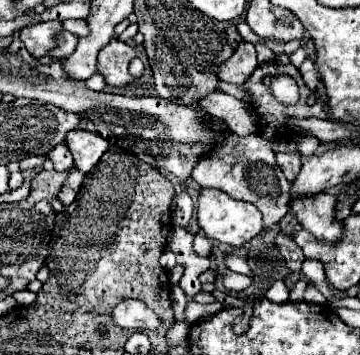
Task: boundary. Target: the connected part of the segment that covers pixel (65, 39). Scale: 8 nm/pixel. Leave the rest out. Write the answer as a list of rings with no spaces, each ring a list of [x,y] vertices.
[[[62,32],[62,38],[60,38],[58,48],[54,48],[54,50],[50,52],[50,56],[54,56],[54,58],[70,56],[70,54],[74,54],[76,44],[78,44],[78,36],[74,36],[74,34],[70,34],[70,32]]]

